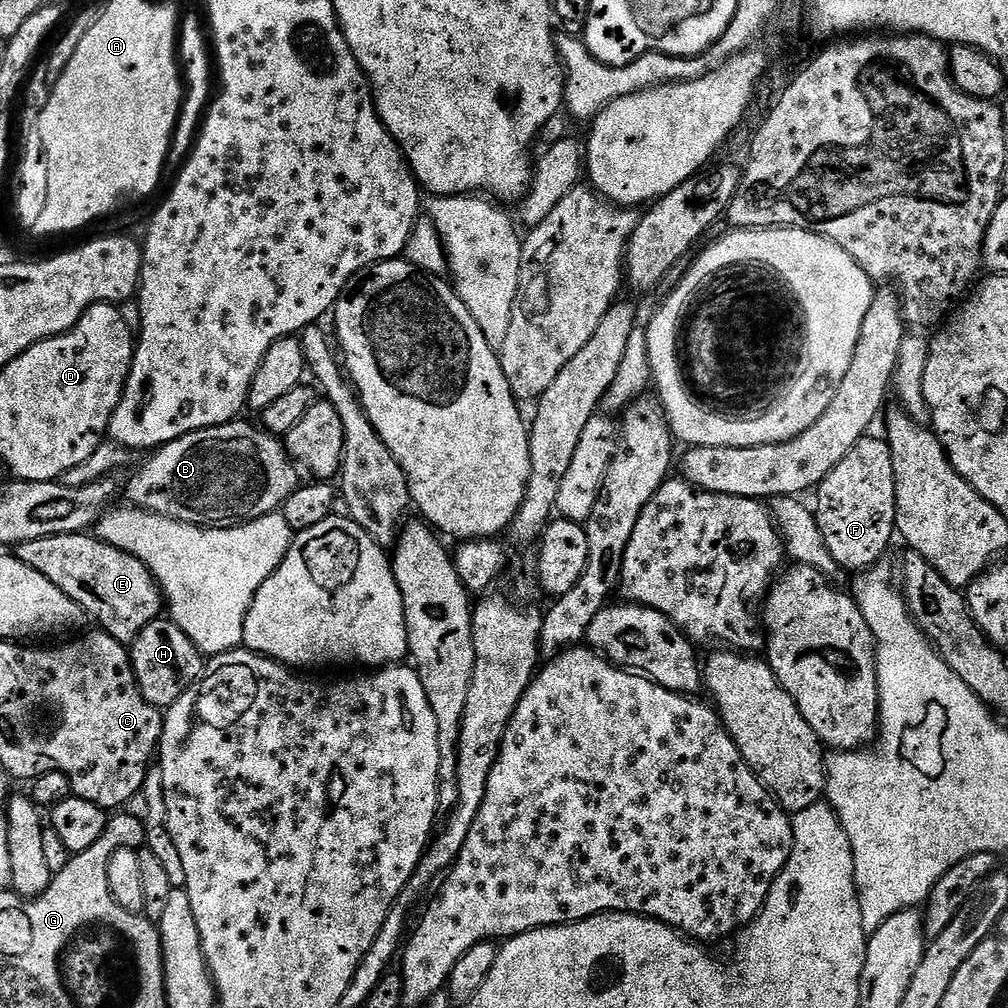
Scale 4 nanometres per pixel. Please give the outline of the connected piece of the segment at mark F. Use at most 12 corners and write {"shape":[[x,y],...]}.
{"shape":[[862,437],[815,489],[841,570],[885,559],[897,535],[894,458]]}

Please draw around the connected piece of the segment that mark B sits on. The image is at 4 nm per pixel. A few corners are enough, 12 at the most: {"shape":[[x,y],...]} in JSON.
{"shape":[[244,418],[163,444],[133,505],[200,528],[271,512],[302,483]]}

